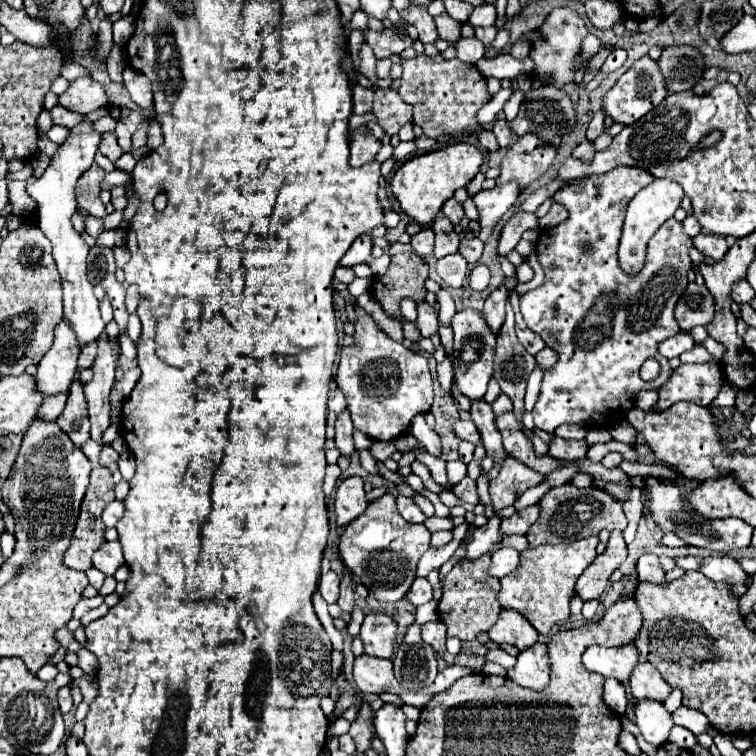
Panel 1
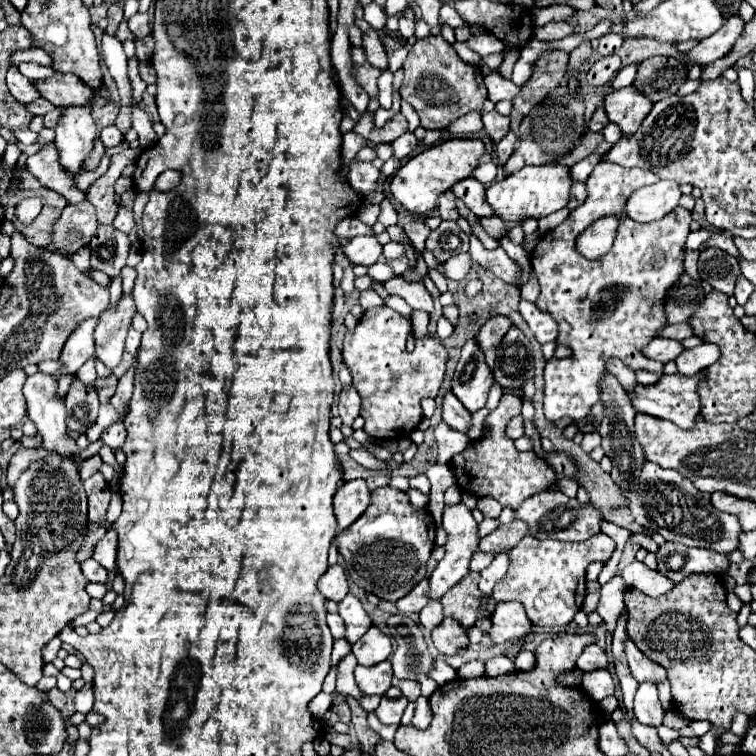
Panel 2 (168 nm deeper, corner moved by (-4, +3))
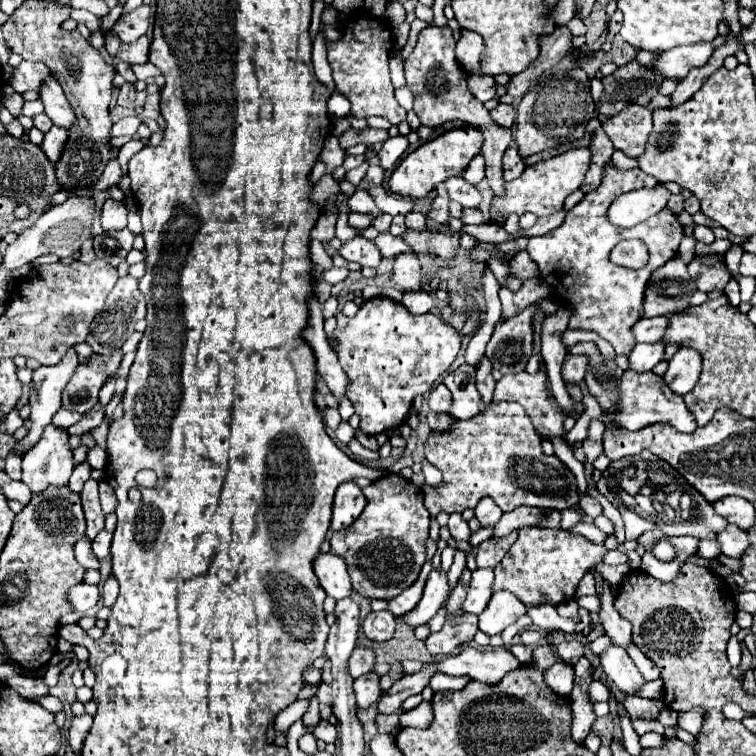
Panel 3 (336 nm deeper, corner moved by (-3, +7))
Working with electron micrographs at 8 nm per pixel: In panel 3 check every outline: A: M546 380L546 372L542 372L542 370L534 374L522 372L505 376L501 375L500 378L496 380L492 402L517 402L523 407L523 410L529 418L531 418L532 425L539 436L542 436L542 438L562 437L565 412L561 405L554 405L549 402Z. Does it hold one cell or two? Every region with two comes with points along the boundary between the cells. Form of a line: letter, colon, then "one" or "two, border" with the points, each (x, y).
A: one

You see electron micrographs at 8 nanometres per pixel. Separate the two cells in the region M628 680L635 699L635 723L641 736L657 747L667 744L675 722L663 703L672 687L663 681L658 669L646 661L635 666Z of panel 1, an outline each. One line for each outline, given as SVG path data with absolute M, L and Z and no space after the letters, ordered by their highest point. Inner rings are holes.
M646 661L635 666L628 680L634 699L653 699L653 702L664 703L673 690L663 681L658 669Z
M635 699L635 723L641 736L654 746L667 744L675 722L663 703L653 699Z

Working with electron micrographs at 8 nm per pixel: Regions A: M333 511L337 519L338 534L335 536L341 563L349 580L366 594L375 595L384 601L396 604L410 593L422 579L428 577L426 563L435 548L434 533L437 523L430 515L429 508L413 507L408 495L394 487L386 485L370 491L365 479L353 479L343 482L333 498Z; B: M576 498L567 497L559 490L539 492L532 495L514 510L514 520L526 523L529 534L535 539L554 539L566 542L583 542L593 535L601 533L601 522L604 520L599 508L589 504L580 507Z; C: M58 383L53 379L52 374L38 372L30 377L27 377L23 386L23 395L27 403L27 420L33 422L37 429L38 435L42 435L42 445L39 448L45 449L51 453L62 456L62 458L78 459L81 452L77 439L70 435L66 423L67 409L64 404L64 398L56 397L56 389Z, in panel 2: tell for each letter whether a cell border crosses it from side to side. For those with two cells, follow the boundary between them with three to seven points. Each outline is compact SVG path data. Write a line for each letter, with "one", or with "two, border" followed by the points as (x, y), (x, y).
A: two, border (371, 492), (369, 504), (360, 516), (344, 530), (338, 532)
B: one
C: one

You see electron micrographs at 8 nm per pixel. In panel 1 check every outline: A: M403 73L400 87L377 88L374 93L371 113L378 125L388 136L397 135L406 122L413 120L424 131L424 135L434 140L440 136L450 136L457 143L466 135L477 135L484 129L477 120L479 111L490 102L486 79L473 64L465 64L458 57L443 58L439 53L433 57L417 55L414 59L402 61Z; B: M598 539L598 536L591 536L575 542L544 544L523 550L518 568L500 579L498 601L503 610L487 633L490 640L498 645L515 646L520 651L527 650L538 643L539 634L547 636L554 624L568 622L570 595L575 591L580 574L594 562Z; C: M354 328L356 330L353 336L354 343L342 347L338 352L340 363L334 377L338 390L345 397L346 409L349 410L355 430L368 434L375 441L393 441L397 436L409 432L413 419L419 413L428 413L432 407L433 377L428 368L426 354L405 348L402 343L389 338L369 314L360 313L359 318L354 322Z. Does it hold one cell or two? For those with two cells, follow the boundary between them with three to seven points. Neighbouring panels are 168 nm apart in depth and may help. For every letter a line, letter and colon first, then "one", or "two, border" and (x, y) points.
A: two, border (398, 90), (397, 92), (401, 99), (411, 107), (413, 119)
B: two, border (503, 608), (517, 611), (539, 633)
C: one

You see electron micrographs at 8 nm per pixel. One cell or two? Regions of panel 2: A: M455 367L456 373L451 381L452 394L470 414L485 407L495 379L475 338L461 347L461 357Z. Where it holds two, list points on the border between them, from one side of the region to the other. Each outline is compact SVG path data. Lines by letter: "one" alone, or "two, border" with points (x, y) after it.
A: one

